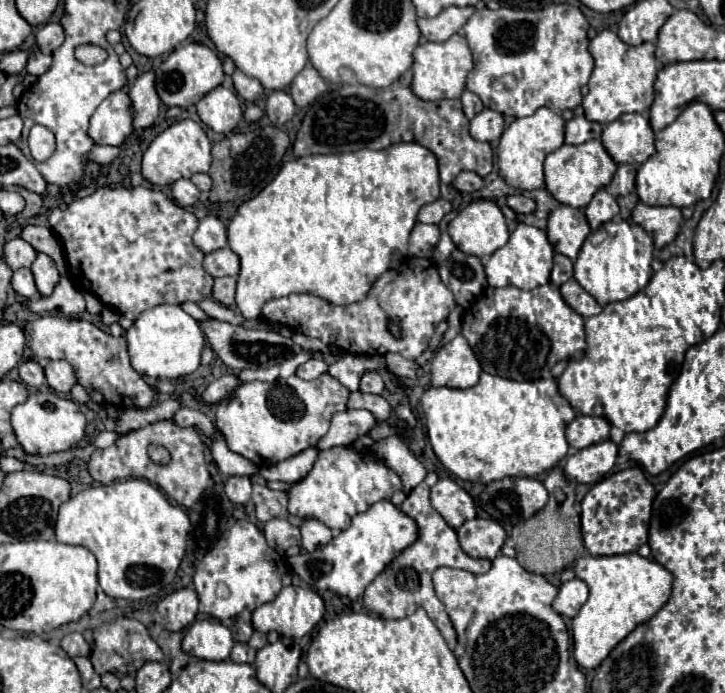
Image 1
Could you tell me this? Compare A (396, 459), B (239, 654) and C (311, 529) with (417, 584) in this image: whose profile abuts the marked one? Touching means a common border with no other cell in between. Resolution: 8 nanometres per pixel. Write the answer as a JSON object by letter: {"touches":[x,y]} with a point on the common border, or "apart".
{"A":{"touches":[418,483]},"B":"apart","C":"apart"}

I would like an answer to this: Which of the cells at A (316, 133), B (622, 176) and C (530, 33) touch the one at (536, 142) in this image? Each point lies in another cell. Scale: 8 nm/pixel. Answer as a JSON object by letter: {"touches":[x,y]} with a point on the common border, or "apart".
{"A":{"touches":[494,154]},"B":"apart","C":{"touches":[535,111]}}

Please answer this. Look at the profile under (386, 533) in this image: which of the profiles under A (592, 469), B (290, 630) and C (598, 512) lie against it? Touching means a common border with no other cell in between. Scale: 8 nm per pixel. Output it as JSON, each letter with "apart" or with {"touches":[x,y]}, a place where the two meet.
{"A":"apart","B":{"touches":[312,588]},"C":"apart"}

